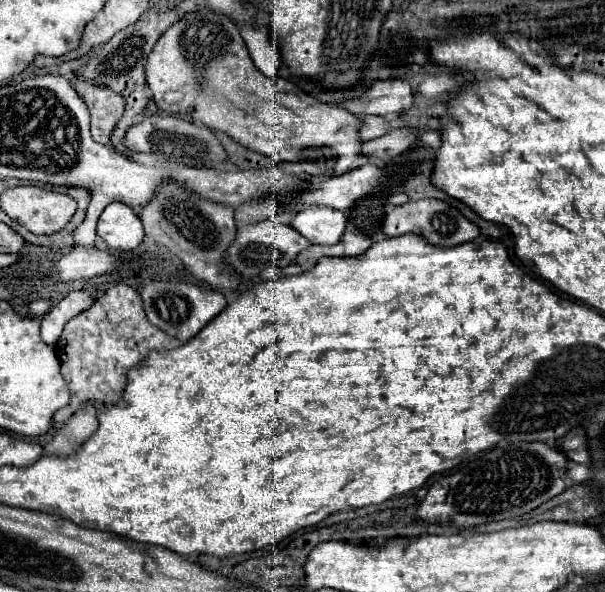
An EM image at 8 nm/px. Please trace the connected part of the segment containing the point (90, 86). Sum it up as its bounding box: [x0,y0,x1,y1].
[75,77,125,145]

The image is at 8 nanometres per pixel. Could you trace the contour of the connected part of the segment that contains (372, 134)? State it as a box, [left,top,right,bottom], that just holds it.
[359,117,387,141]

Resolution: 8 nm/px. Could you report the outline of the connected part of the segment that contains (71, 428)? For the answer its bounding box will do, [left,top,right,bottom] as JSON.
[45,401,97,455]

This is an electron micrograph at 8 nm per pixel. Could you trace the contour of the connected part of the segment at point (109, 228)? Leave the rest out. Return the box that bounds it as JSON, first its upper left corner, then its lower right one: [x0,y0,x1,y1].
[97,203,143,251]

